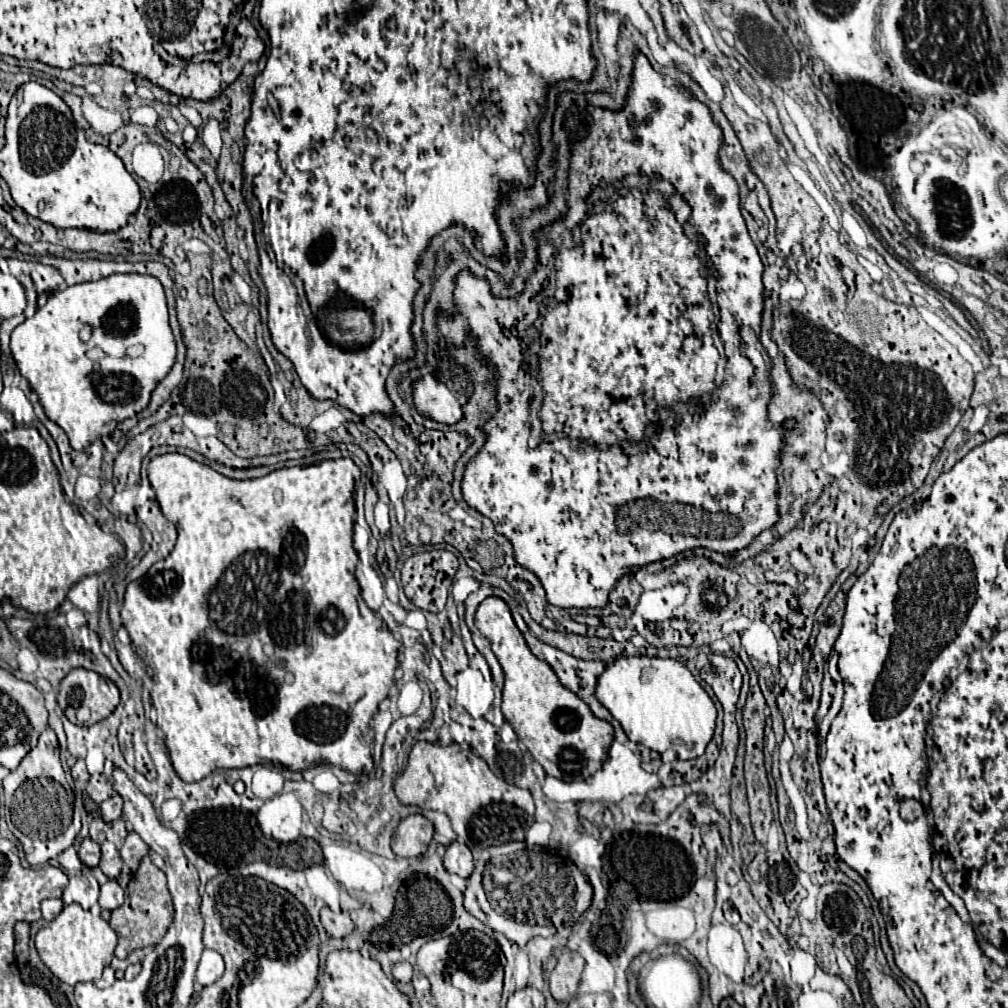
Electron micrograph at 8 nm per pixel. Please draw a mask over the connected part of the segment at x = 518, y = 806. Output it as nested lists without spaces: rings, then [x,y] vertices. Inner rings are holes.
[[[416,742],[406,770],[394,782],[394,792],[402,804],[448,814],[458,840],[476,850],[524,840],[526,830],[534,822],[532,794],[514,784],[506,784],[482,758],[470,750],[462,750],[458,744],[442,748],[430,742]]]

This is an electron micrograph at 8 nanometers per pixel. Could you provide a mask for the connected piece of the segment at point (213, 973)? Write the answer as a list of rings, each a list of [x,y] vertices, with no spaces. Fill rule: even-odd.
[[[204,950],[200,964],[198,964],[198,972],[196,978],[202,986],[208,986],[212,982],[216,982],[220,976],[224,974],[224,960],[216,950]]]

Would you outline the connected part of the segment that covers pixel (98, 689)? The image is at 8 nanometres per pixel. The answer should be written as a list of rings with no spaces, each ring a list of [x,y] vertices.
[[[76,668],[62,682],[58,692],[58,706],[70,722],[76,722],[76,710],[88,706],[92,712],[90,724],[104,720],[120,702],[116,684],[92,670]]]

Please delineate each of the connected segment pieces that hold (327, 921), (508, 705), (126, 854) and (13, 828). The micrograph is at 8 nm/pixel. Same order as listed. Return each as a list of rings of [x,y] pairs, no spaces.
[[[328,906],[320,910],[320,920],[330,938],[344,938],[354,930],[354,924],[348,912],[332,912]]]
[[[490,596],[476,610],[476,626],[492,644],[492,652],[502,664],[506,682],[502,694],[502,714],[524,742],[536,762],[546,762],[546,774],[572,782],[586,780],[600,770],[614,740],[614,730],[606,720],[598,720],[588,704],[564,688],[548,662],[538,660],[518,630],[508,604]]]
[[[128,832],[124,846],[120,848],[124,868],[128,868],[128,872],[134,874],[134,870],[138,870],[138,866],[140,866],[140,860],[144,856],[148,856],[148,850],[150,850],[150,846],[136,832]]]
[[[52,728],[42,734],[38,746],[20,762],[20,766],[4,778],[2,786],[8,828],[20,840],[30,866],[40,866],[48,860],[58,858],[60,852],[74,844],[80,832],[80,816],[74,810],[70,816],[68,798],[60,798],[66,794],[58,794],[58,790],[64,792],[64,788],[58,786],[68,786],[68,782],[60,764],[58,738]]]

